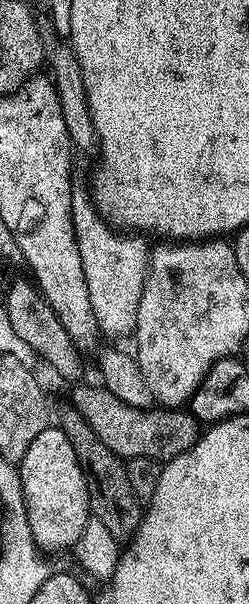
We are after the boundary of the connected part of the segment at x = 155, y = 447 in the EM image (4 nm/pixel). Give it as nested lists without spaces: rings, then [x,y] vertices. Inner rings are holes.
[[[76,383],[71,386],[71,408],[76,409],[78,415],[82,415],[82,419],[86,419],[86,423],[90,423],[94,435],[98,435],[98,439],[102,439],[102,443],[106,443],[106,447],[110,447],[110,451],[114,451],[114,455],[125,459],[145,457],[146,459],[167,463],[173,461],[178,455],[190,451],[190,447],[194,447],[194,443],[200,438],[202,432],[201,422],[197,421],[191,412],[185,411],[183,408],[152,407],[138,409],[130,407],[130,403],[122,403],[122,399],[118,399],[118,395],[110,395],[110,391],[99,384],[96,384],[97,386],[84,384]]]

